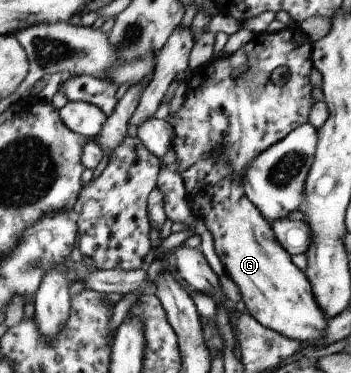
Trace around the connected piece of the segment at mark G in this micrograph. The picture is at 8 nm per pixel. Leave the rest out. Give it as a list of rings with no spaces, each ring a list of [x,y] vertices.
[[[289,27],[279,33],[254,33],[251,40],[235,53],[229,56],[221,54],[191,73],[185,81],[187,88],[181,107],[174,116],[167,116],[165,120],[172,125],[171,146],[177,159],[176,173],[183,181],[187,204],[200,223],[200,229],[209,231],[213,238],[215,255],[225,275],[239,288],[245,311],[262,327],[316,348],[328,319],[317,307],[307,277],[293,265],[291,257],[277,243],[268,222],[245,198],[241,179],[227,176],[227,172],[230,175],[243,173],[261,151],[284,139],[299,125],[306,124],[309,107],[316,103],[308,79],[313,68],[311,51],[312,45],[308,39]]]

